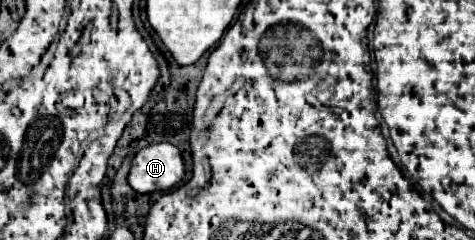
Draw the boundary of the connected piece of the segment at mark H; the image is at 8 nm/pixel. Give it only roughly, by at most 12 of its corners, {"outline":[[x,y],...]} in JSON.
{"outline":[[172,143],[140,149],[128,183],[138,193],[170,191],[186,175]]}

